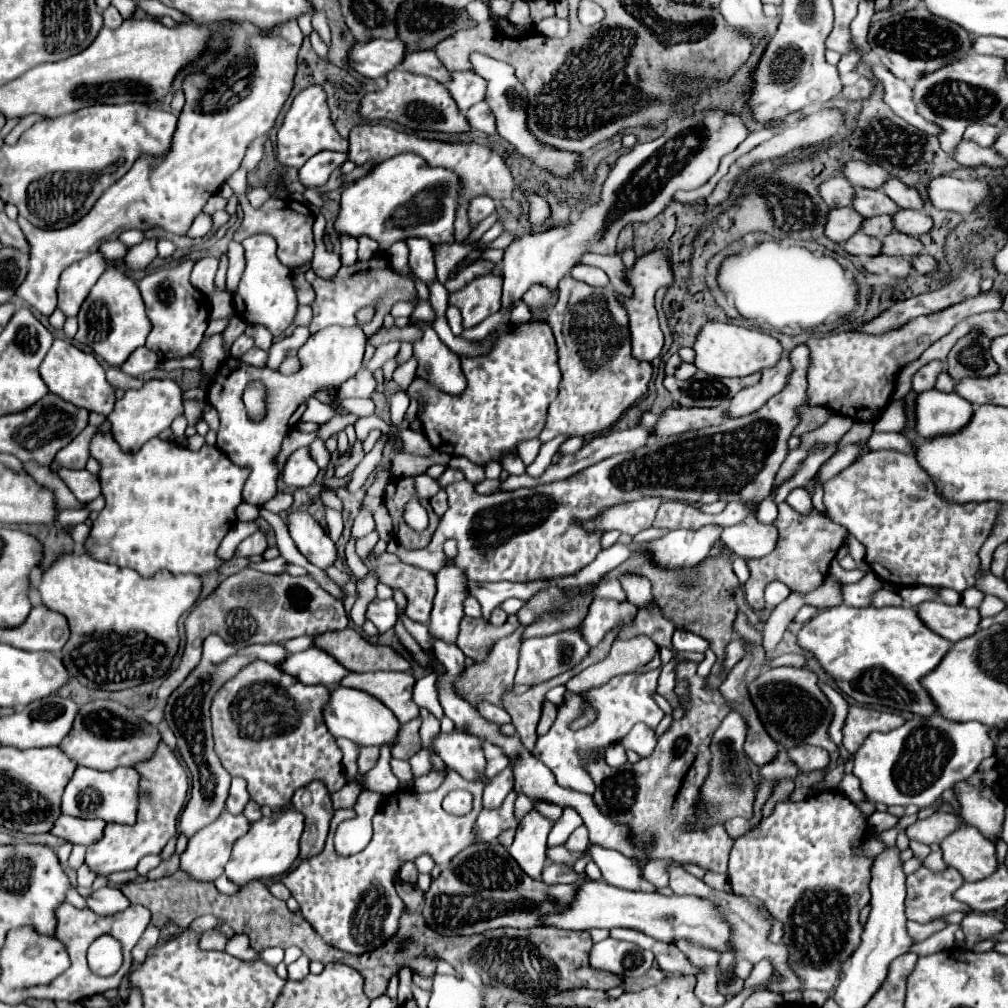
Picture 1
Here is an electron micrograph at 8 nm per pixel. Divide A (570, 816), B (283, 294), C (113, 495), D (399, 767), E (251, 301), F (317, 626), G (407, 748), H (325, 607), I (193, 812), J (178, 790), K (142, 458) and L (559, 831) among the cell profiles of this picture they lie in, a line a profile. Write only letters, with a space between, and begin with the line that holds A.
A L
B E
C K
D
F H
G
I
J

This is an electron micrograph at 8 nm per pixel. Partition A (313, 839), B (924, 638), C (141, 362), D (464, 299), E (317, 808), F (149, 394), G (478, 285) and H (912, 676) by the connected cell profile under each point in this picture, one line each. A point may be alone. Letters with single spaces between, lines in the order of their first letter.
A E
B H
C
D G
F

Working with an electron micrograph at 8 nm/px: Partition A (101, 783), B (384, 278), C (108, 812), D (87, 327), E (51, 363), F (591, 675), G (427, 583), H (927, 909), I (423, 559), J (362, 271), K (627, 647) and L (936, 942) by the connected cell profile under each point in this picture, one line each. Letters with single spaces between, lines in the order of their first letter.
A C
B J
D
E
F K
G
H
I
L

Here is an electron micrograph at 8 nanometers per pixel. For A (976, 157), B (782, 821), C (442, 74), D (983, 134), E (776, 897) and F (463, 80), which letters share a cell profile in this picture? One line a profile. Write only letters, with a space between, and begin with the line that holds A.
A
B E
C
D
F

